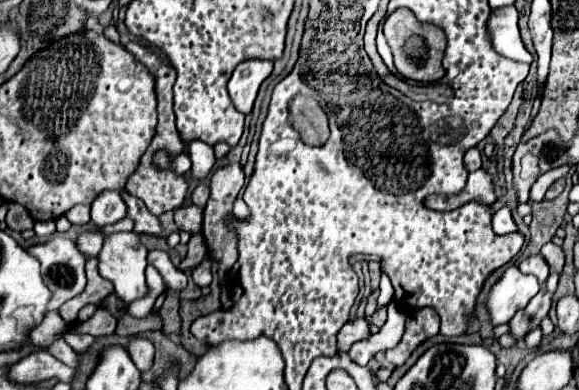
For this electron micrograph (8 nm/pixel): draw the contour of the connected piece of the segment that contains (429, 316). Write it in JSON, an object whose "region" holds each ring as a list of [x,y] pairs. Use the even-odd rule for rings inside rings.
{"region":[[[426,307],[420,309],[414,315],[408,315],[406,319],[406,331],[402,341],[398,343],[398,347],[394,347],[392,351],[386,351],[386,359],[390,363],[394,363],[396,367],[404,365],[408,361],[408,357],[412,355],[412,351],[424,343],[426,339],[430,339],[432,335],[438,335],[438,327],[440,327],[440,317],[434,309]]]}

